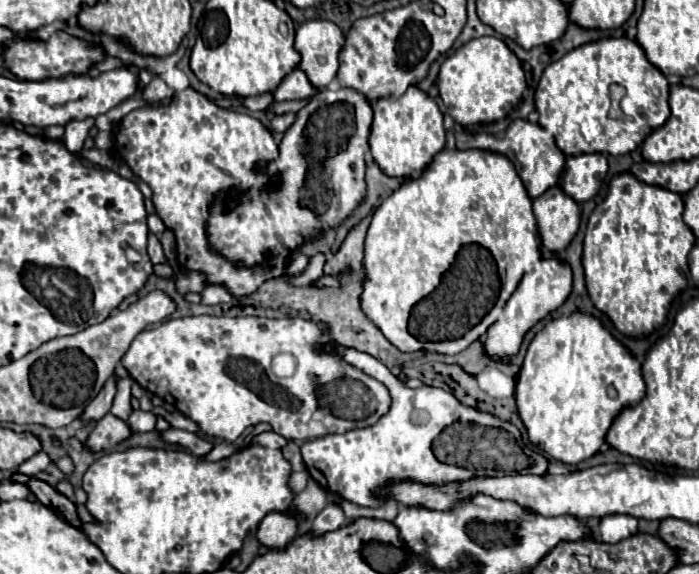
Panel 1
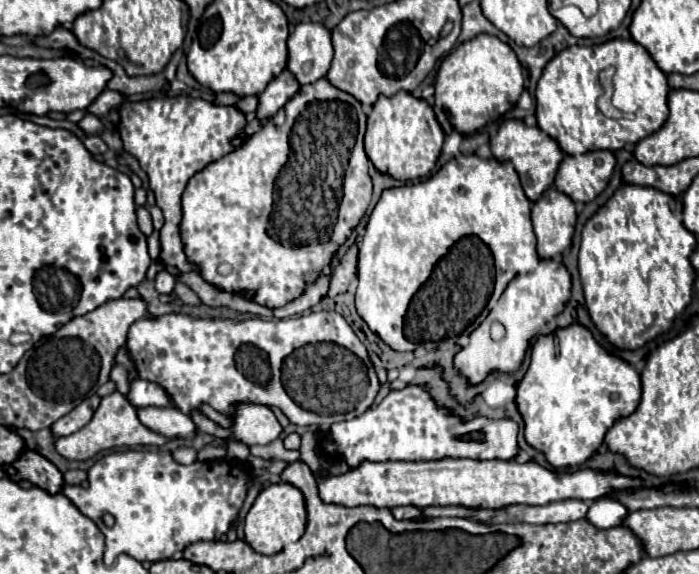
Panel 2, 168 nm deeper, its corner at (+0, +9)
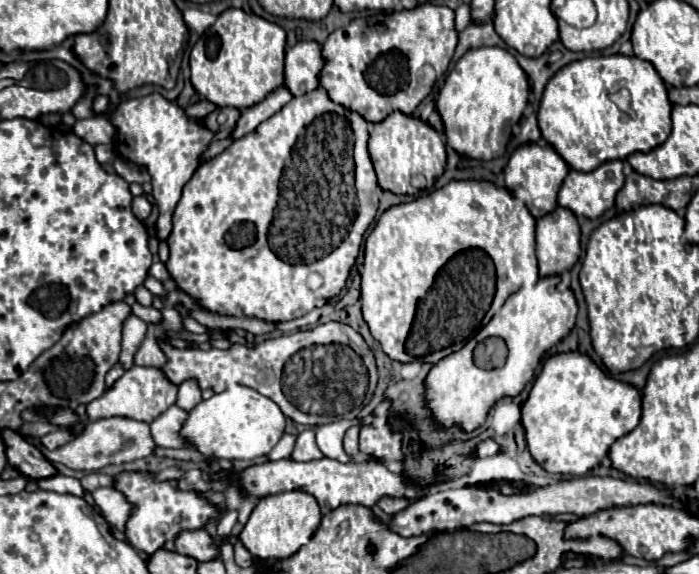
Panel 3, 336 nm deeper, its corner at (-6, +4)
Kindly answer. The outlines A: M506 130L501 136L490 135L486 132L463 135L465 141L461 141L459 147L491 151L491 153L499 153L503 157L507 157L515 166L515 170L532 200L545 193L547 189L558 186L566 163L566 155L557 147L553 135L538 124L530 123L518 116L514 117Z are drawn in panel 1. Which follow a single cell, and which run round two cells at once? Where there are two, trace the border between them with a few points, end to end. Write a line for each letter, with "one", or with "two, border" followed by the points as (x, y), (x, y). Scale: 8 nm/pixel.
A: one

